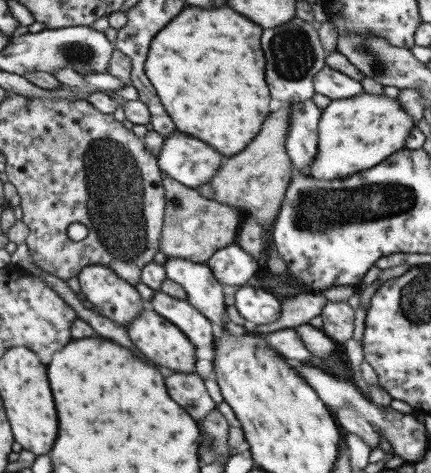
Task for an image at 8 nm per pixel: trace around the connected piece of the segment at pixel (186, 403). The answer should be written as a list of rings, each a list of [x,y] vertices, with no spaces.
[[[196,372],[172,374],[166,378],[166,386],[168,386],[168,394],[172,394],[172,398],[184,410],[188,410],[188,414],[194,420],[202,420],[217,407],[208,395],[204,380]]]

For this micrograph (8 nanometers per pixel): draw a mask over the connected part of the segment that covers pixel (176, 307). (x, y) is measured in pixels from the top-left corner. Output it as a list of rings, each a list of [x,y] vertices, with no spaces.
[[[160,290],[155,291],[149,302],[152,310],[175,324],[197,348],[213,347],[212,324],[187,300],[182,300]]]

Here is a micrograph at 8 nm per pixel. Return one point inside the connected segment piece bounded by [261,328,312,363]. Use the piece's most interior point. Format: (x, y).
(286, 342)

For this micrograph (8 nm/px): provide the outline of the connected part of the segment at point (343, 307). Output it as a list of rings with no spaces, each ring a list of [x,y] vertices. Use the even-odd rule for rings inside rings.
[[[330,302],[322,309],[322,330],[335,342],[344,344],[353,338],[355,309],[347,302]]]

